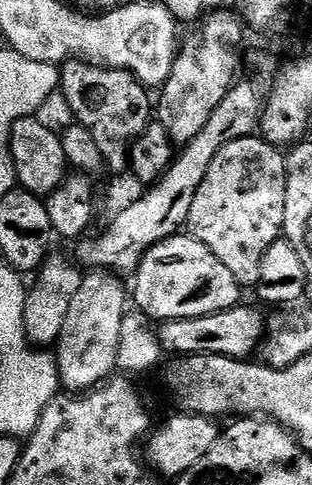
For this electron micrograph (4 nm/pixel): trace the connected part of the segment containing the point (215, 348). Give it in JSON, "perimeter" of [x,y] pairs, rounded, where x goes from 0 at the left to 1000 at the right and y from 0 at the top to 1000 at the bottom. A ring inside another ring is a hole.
{"perimeter":[[[760,629],[673,645],[660,654],[609,654],[606,658],[545,658],[510,668],[506,697],[529,726],[554,724],[564,736],[596,732],[708,732],[740,740],[804,742],[824,730],[827,718],[853,697],[853,649],[830,641],[837,635]]]}

